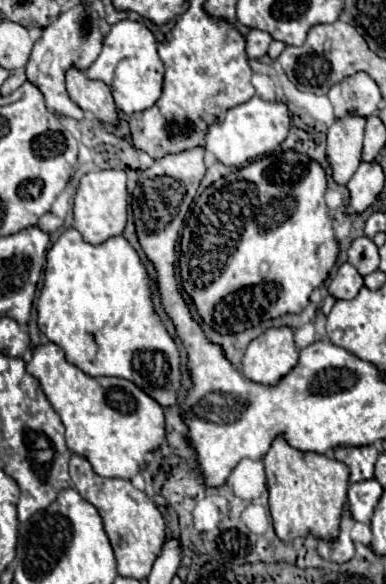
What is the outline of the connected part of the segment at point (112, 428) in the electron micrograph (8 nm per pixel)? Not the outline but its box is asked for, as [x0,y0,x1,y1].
[26,342,166,480]

